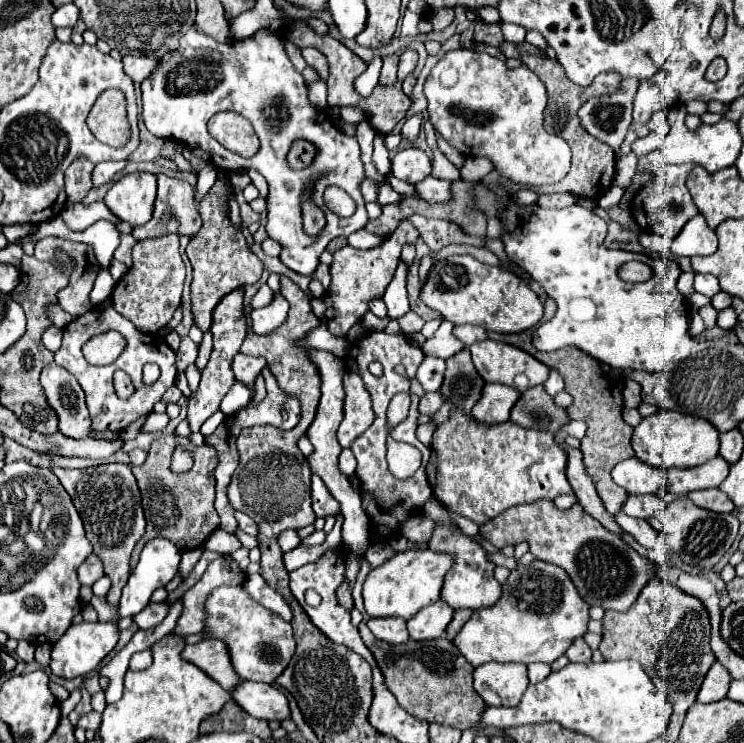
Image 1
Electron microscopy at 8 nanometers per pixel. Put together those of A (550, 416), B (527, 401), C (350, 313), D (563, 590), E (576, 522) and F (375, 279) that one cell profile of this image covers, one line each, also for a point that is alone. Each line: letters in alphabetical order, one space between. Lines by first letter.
A B
C F
D
E

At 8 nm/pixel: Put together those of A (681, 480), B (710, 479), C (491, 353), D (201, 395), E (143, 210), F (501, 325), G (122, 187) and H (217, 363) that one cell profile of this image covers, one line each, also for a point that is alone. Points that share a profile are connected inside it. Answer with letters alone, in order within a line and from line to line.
A B
C
D H
E G
F

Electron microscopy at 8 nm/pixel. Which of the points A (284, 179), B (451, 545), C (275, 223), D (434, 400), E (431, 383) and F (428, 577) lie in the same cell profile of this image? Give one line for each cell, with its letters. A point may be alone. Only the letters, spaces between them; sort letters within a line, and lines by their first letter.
A C
B
D
E
F

